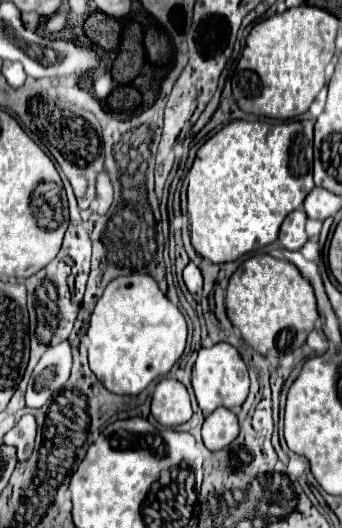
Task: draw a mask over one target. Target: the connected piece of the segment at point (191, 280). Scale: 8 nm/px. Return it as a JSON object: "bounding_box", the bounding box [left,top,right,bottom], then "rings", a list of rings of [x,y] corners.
{"bounding_box":[184,262,202,294],"rings":[[[190,262],[190,264],[184,268],[184,282],[186,282],[186,286],[188,286],[188,290],[190,290],[192,294],[196,294],[196,292],[202,290],[202,274],[194,262]]]}

